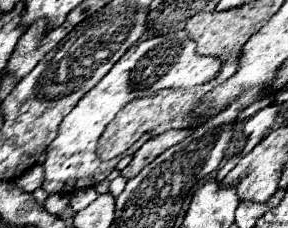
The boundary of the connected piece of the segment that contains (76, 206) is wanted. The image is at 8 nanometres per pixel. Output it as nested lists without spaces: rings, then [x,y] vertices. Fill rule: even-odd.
[[[85,188],[85,190],[77,190],[75,194],[71,194],[71,208],[73,212],[83,210],[85,206],[89,206],[93,200],[97,198],[95,188]]]

